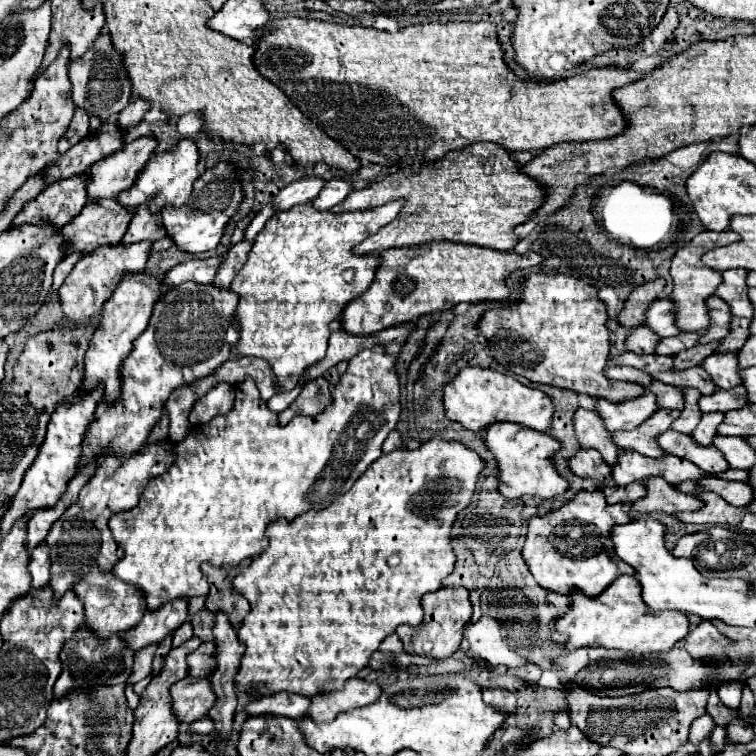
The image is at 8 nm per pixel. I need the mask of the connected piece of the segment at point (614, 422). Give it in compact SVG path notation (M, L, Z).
M645 390L643 396L619 404L605 398L595 398L595 412L603 418L605 428L609 430L633 430L643 424L655 410L655 396L649 390Z

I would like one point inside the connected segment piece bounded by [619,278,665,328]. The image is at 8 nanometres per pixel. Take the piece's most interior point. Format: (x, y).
(633, 313)

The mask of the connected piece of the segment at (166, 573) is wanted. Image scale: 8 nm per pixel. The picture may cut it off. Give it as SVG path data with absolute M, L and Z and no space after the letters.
M383 348L359 352L349 360L349 368L333 392L333 408L317 420L295 416L283 428L277 422L277 414L261 400L253 380L237 384L241 388L231 412L215 416L209 424L195 426L185 440L175 444L175 462L153 482L155 498L109 518L113 538L125 550L125 556L111 572L143 592L149 612L177 598L206 596L210 587L207 576L199 570L201 562L217 568L237 566L241 560L255 558L267 548L267 528L277 518L293 520L307 510L321 510L333 504L337 494L349 492L357 476L381 456L381 444L397 424L401 406L399 380L393 366L395 356L383 354Z

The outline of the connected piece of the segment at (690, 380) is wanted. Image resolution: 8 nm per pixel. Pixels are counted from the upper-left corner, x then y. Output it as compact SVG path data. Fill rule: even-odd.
M695 366L695 368L689 368L689 370L683 370L683 372L659 372L657 376L653 376L653 380L659 380L663 384L671 384L671 386L687 386L687 388L697 388L701 394L711 394L715 392L715 386L709 378L709 374Z

